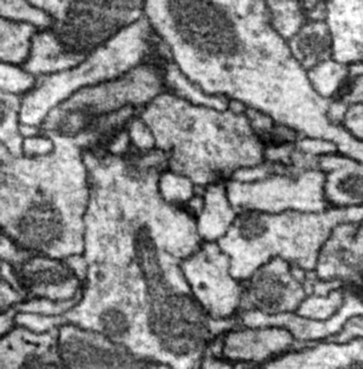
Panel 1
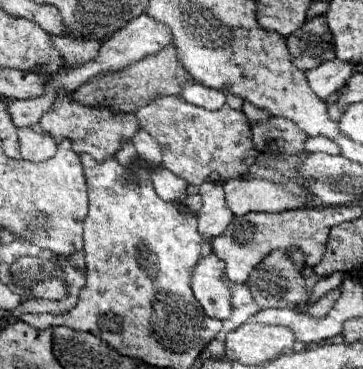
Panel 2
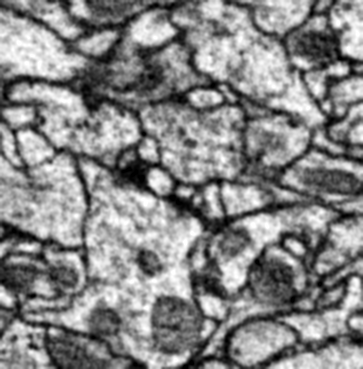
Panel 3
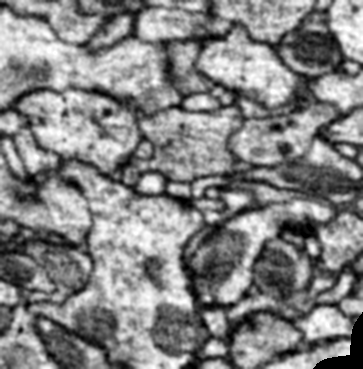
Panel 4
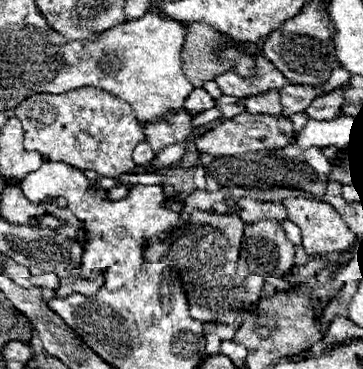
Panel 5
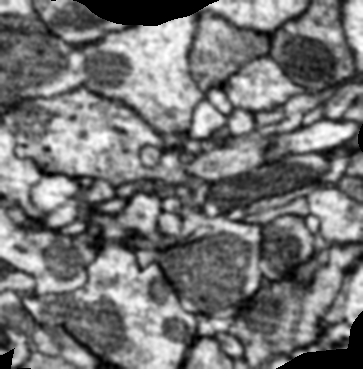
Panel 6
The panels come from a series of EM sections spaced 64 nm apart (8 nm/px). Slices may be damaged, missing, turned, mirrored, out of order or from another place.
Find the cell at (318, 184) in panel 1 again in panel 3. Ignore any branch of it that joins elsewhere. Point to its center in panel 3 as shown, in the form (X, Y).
(238, 200)

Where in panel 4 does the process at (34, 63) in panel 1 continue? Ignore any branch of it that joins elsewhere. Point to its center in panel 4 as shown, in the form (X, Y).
(119, 27)

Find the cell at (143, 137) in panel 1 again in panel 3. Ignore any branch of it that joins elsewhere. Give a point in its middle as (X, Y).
(148, 150)

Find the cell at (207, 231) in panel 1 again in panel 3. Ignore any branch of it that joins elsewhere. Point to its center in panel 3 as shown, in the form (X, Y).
(213, 212)

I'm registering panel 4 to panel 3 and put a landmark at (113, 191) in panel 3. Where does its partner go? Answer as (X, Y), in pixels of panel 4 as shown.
(112, 192)

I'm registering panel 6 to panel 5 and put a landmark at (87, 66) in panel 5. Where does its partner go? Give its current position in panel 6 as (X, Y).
(81, 69)

